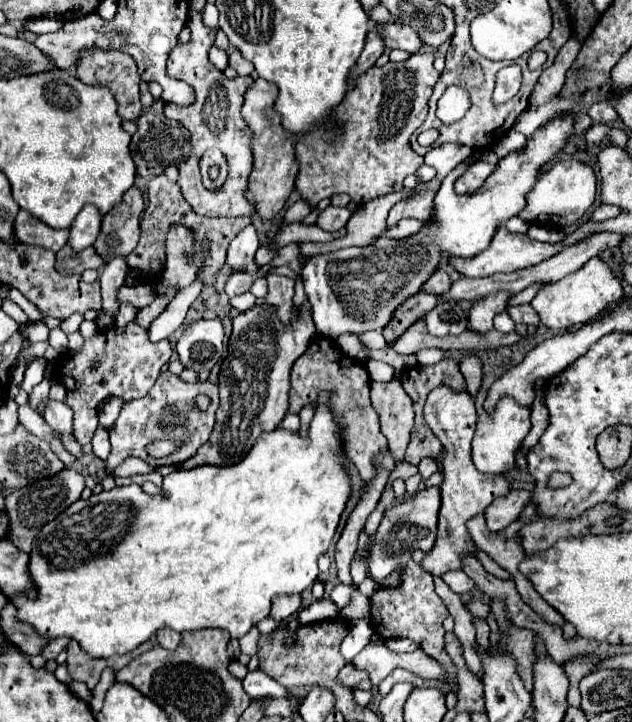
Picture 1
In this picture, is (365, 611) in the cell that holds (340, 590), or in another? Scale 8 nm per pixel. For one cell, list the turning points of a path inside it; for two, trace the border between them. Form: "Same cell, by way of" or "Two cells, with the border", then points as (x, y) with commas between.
Two cells, with the border (340, 611), (345, 606), (347, 606), (347, 604), (351, 601), (354, 592), (358, 591)

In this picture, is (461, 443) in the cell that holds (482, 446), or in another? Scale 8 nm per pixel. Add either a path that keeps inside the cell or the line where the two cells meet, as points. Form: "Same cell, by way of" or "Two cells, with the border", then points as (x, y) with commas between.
Two cells, with the border (478, 413), (476, 428), (472, 439), (471, 456), (473, 459), (473, 464), (480, 472), (483, 472), (484, 474), (503, 475)

